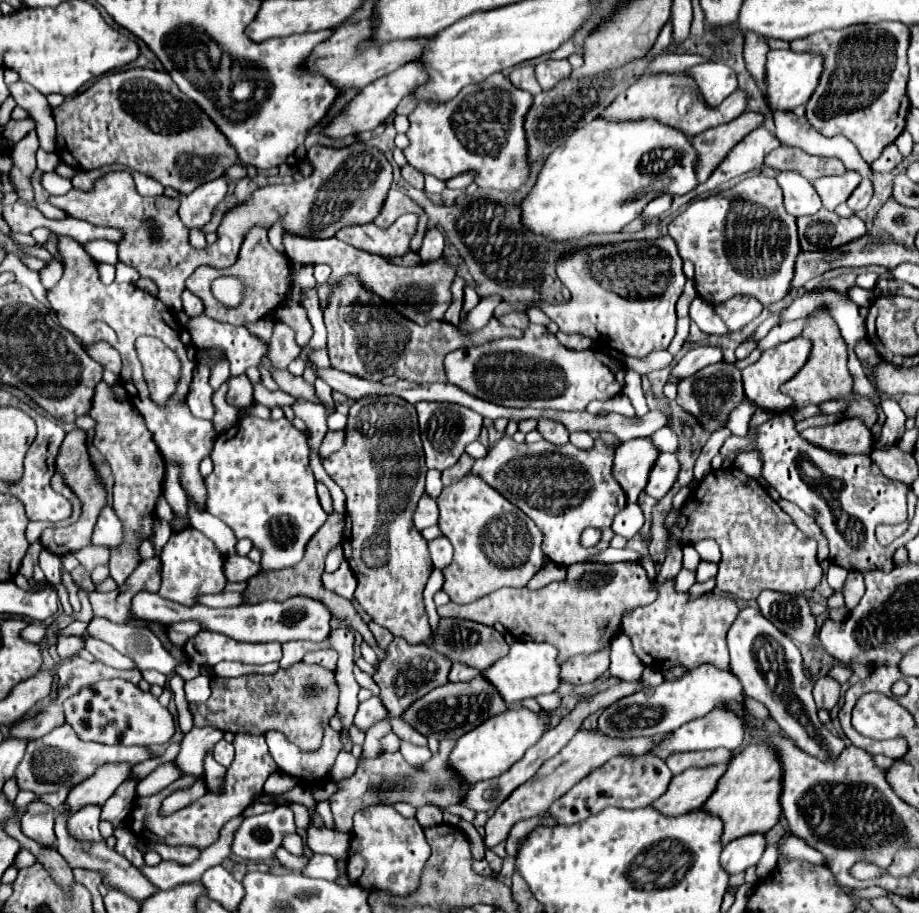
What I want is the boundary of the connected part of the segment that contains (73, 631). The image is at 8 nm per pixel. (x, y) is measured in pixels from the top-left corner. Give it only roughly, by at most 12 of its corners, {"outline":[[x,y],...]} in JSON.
{"outline":[[75,620],[58,636],[82,635],[89,622]]}

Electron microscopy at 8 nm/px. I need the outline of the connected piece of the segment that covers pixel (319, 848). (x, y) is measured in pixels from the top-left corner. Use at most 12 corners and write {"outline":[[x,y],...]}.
{"outline":[[309,810],[307,848],[315,854],[347,858],[349,834],[315,826]]}

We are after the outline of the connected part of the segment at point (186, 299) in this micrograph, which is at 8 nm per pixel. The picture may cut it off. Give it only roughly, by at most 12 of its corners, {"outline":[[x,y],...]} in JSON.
{"outline":[[183,292],[183,310],[189,316],[203,314],[205,304],[193,292]]}

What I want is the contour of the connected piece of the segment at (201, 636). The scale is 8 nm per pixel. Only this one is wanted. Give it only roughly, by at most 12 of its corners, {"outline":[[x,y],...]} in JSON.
{"outline":[[201,630],[183,652],[197,666],[267,664],[281,644],[247,644]]}

